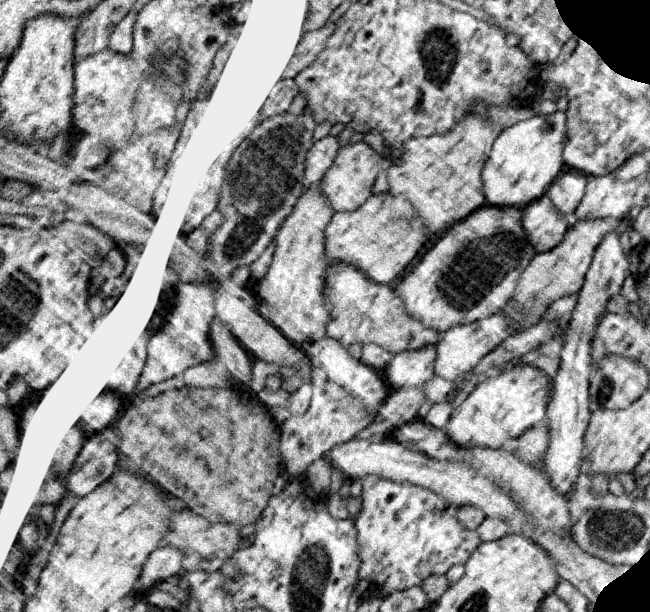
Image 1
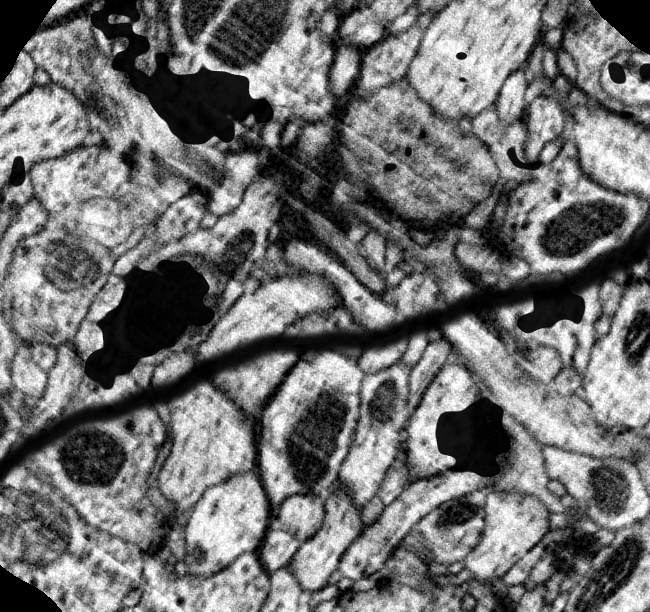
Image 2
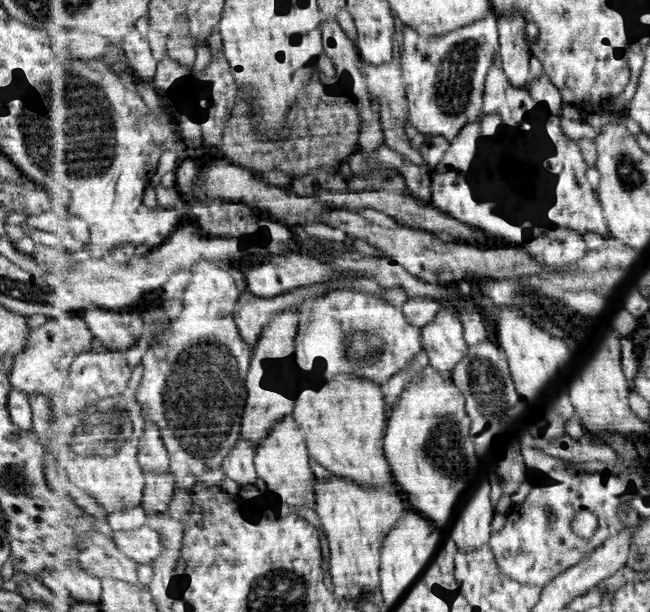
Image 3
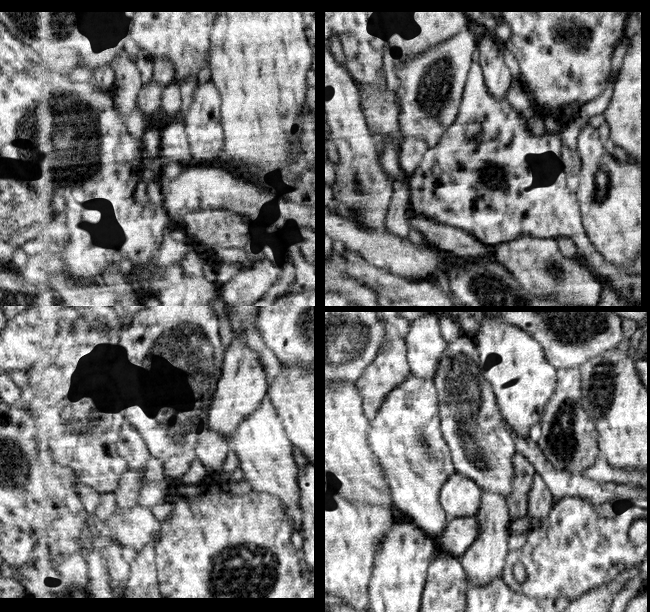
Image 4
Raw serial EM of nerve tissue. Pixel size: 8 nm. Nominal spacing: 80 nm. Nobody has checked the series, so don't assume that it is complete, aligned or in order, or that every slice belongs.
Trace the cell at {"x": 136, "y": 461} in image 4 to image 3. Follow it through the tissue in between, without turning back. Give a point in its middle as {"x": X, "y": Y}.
{"x": 155, "y": 457}

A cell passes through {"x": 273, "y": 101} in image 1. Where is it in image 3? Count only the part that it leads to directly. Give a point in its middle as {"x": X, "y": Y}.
{"x": 161, "y": 487}

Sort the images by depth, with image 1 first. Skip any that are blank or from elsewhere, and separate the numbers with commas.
1, 2, 3, 4

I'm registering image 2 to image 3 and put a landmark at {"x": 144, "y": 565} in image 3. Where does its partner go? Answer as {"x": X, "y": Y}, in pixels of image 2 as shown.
{"x": 25, "y": 405}

